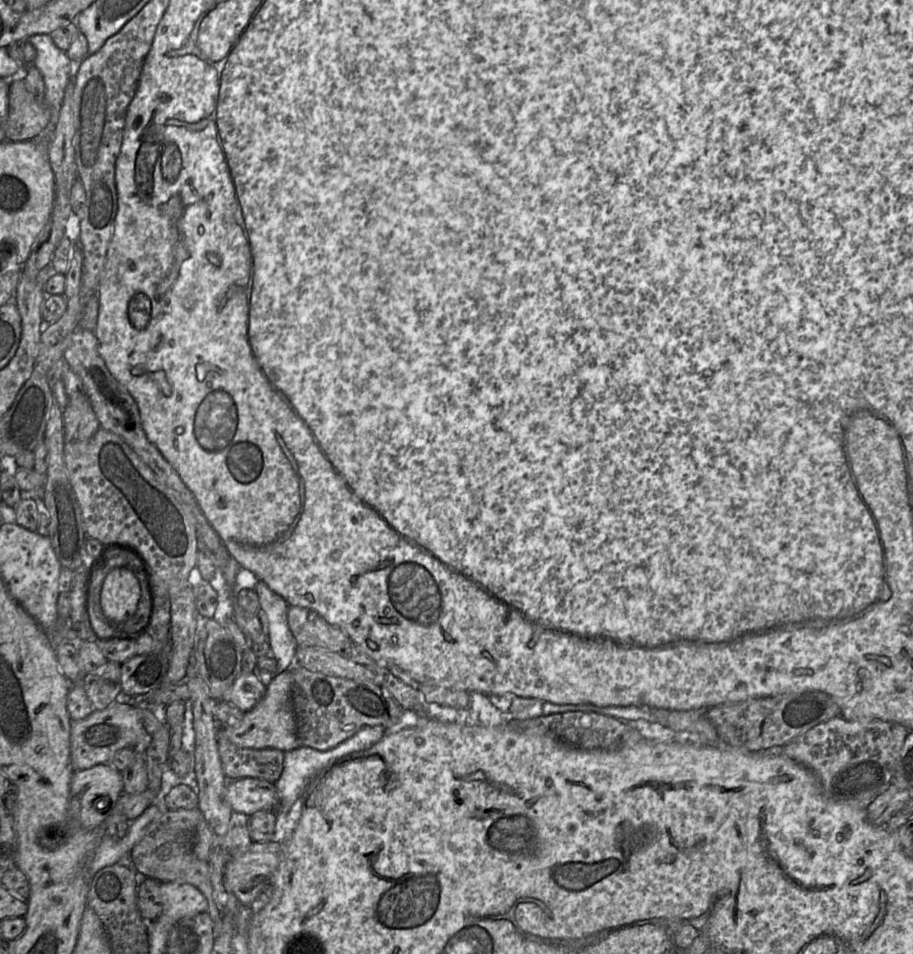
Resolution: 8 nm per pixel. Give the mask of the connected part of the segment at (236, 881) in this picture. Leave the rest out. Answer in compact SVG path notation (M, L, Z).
M277 841L252 842L244 854L228 861L224 874L225 887L234 893L242 905L251 906L265 889L272 887L284 856L285 846Z

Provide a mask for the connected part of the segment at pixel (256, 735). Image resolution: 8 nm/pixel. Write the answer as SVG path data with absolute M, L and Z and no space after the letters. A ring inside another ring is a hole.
M291 669L275 674L266 686L262 699L251 710L244 712L242 720L234 726L221 726L225 736L241 748L276 748L283 752L300 746L296 731L296 719L291 701L293 675Z

